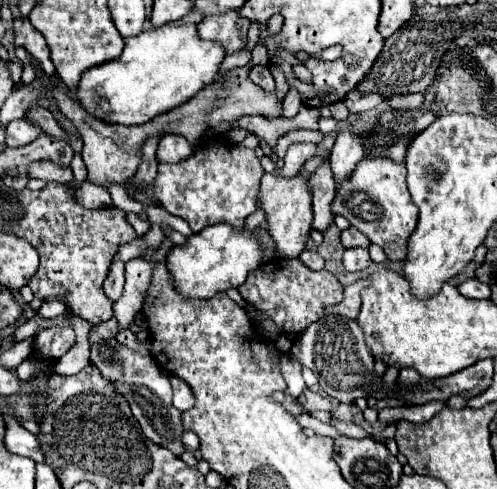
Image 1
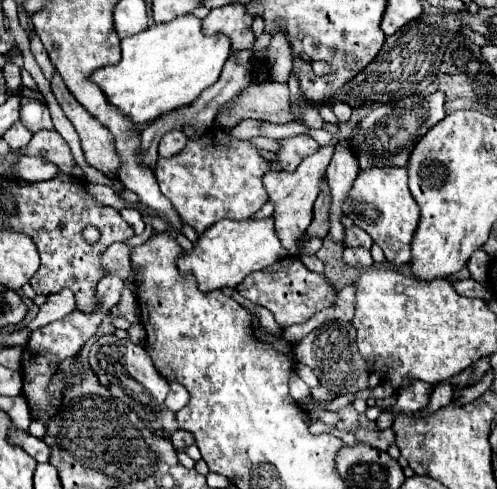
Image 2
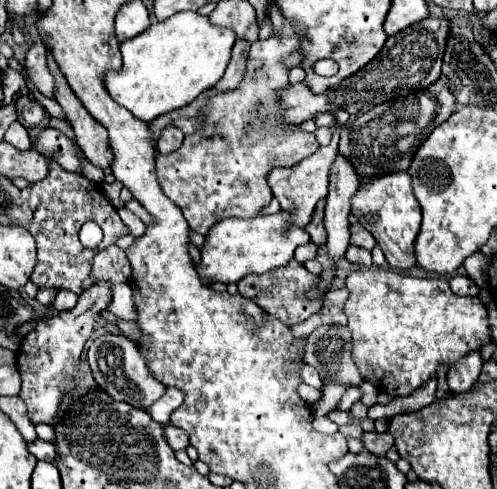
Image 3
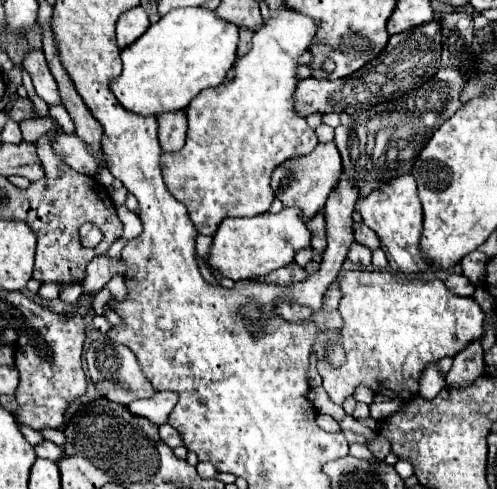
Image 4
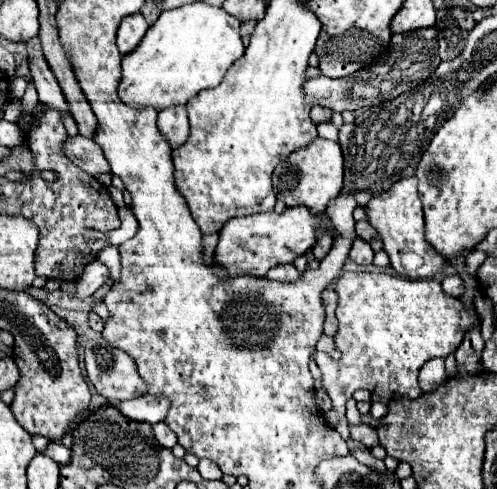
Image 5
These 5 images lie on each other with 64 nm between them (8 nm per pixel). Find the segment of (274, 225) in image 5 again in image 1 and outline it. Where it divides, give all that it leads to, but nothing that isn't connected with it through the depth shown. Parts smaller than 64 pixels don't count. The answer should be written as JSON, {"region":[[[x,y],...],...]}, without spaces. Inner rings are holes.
{"region":[[[228,224],[208,226],[198,234],[192,234],[186,244],[174,246],[166,256],[166,266],[172,276],[172,286],[186,298],[212,298],[218,292],[226,292],[228,288],[238,288],[244,284],[246,274],[260,266],[260,258],[264,256],[260,248],[260,238],[266,242],[274,252],[274,242],[266,230],[260,232],[246,232],[234,230]]]}

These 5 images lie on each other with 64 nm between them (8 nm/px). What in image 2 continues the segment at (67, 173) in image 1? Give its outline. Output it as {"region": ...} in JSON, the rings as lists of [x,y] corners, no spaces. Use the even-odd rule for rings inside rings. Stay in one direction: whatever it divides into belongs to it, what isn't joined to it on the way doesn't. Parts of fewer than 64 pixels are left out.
{"region":[[[20,156],[16,170],[26,182],[42,182],[42,180],[52,180],[64,172],[60,172],[52,162],[44,158],[32,158],[32,156]]]}

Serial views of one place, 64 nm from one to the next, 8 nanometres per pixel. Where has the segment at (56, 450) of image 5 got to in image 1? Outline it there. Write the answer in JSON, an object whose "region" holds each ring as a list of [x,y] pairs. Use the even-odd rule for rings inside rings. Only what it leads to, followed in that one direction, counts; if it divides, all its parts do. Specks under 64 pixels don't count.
{"region":[[[6,416],[6,436],[4,436],[4,444],[12,454],[18,456],[26,456],[30,460],[34,460],[36,464],[44,462],[42,450],[38,440],[34,438],[34,434],[30,434],[28,430],[24,430],[16,418]]]}

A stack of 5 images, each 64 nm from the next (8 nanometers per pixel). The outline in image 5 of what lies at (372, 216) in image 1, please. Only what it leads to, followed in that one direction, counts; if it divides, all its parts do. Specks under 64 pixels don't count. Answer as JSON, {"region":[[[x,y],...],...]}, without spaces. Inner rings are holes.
{"region":[[[402,178],[392,184],[390,190],[382,192],[380,196],[372,196],[366,204],[366,216],[372,228],[382,236],[384,252],[390,258],[390,266],[404,278],[428,278],[442,270],[444,258],[432,250],[432,246],[424,238],[424,216],[422,216],[422,202],[416,192],[418,180]]]}

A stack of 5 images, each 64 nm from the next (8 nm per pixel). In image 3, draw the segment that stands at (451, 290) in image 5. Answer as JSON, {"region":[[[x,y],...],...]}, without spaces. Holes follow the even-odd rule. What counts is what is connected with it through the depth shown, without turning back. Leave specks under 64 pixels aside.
{"region":[[[464,276],[450,278],[450,288],[458,296],[478,296],[480,294],[480,288],[474,284],[474,280],[464,278]]]}

